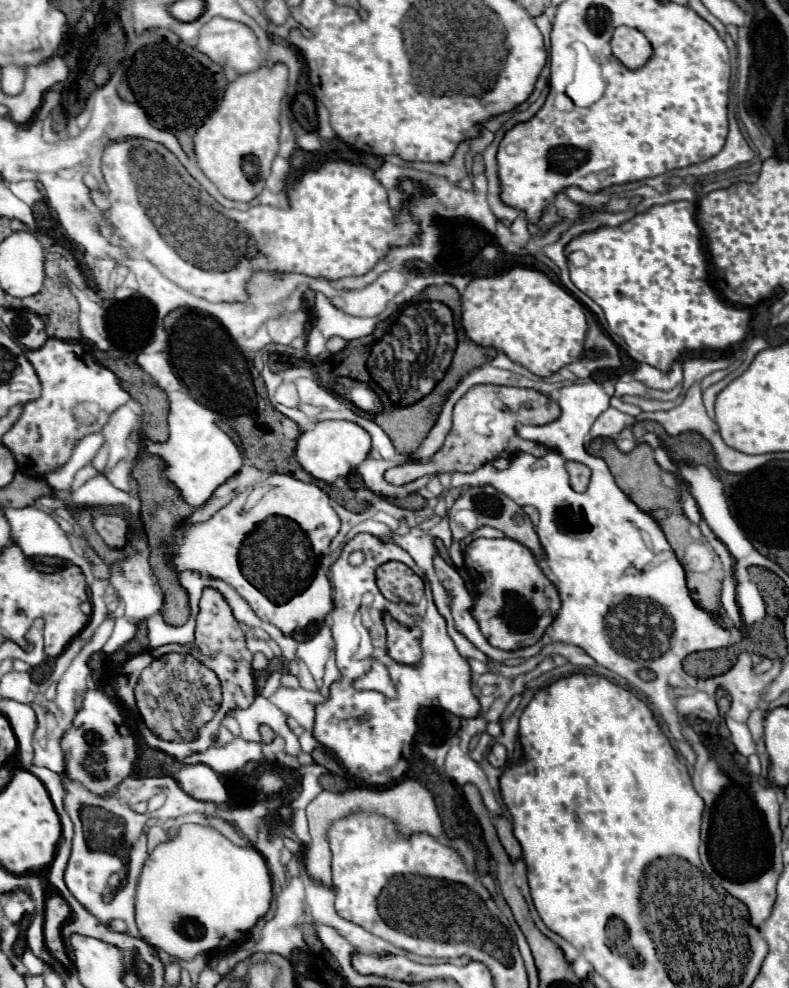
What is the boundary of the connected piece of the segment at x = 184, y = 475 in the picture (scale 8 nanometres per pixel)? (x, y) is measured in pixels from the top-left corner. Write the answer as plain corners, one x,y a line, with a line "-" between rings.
172,384
174,390
166,390
170,398
172,412
168,416
168,430
170,438
164,444
156,444
150,440
144,440
148,454
158,454
166,462
164,476
172,480
184,500
190,506
202,506
212,492
224,484
230,476
234,476
242,466
242,452
234,444
234,440
222,432
214,422
214,412
198,404
184,384

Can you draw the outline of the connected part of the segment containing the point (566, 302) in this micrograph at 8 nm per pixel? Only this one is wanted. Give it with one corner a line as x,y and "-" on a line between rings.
516,266
504,274
474,278
462,292
462,326
470,340
494,346
536,376
550,376
576,360
594,360
602,352
586,348
584,306
544,272

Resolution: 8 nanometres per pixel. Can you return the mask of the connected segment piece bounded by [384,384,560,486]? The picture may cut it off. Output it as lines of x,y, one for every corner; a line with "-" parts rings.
492,384
474,386
456,402
454,426
450,430
450,436
446,436
444,446
430,460
404,462
400,466
388,468
384,472
384,478
386,482
400,486
426,474
440,474
440,472
452,472
452,470
474,472
508,450
522,450
534,456
544,456
546,452
550,452
550,448
538,442
518,438
516,426
518,424
548,424
556,420
558,416
560,416
560,406
542,392
536,392
530,388
492,386

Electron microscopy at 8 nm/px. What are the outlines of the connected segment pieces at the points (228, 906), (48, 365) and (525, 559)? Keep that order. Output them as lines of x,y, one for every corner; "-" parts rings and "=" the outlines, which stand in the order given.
184,824
172,840
158,844
146,858
136,890
136,926
146,942
176,960
194,960
198,954
238,942
268,912
272,900
270,872
252,846
236,846
216,828
=
48,338
42,348
28,350
26,356
42,382
42,394
40,398
24,404
22,416
4,434
2,444
14,454
22,472
30,476
44,476
70,458
80,438
100,432
110,414
132,396
122,388
116,374
98,364
80,342
=
476,538
464,550
464,564
478,576
480,596
472,614
488,642
500,650
536,644
554,622
562,602
556,586
544,576
530,548
512,538

